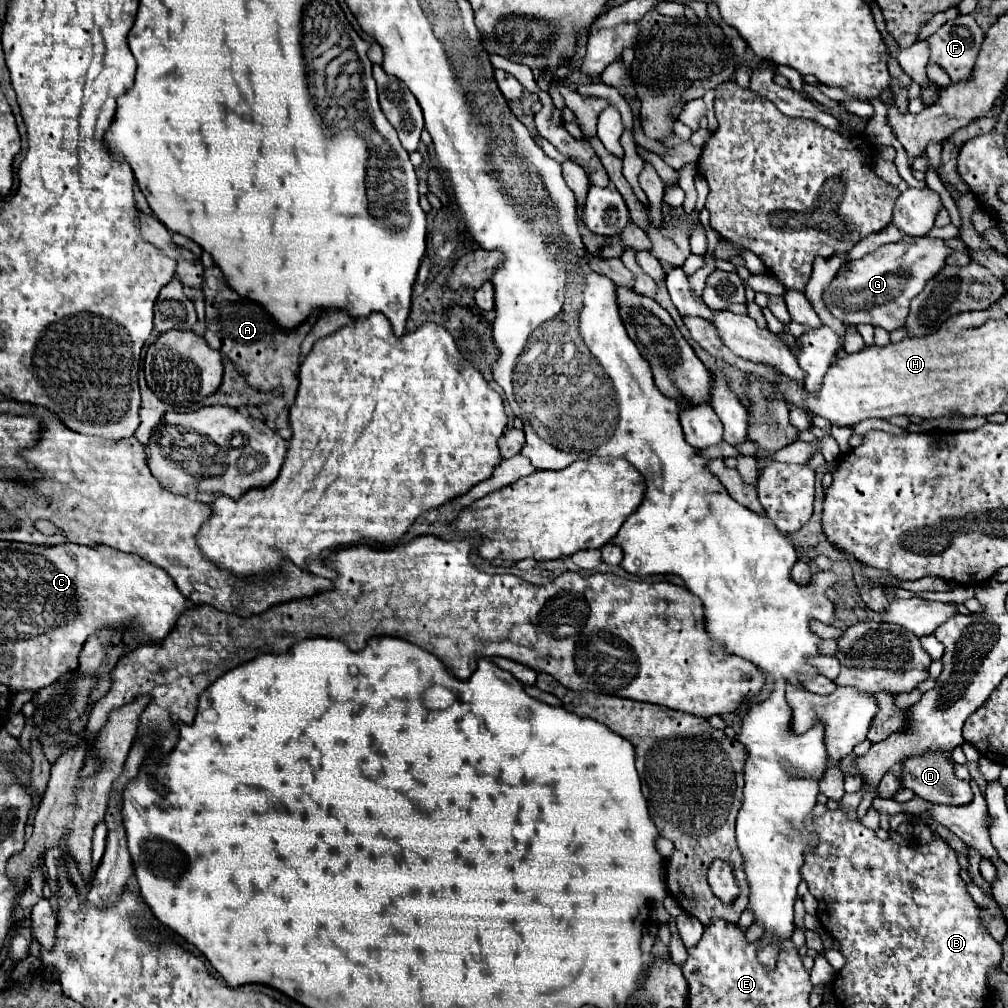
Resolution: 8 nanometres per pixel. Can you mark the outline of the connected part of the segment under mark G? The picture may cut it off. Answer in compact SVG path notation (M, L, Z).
M914 237L882 245L878 251L840 267L832 281L832 291L830 285L824 291L824 303L842 323L870 323L874 327L894 331L904 325L910 301L924 289L924 283L944 267L950 253L952 249L946 247L942 239L930 237Z

